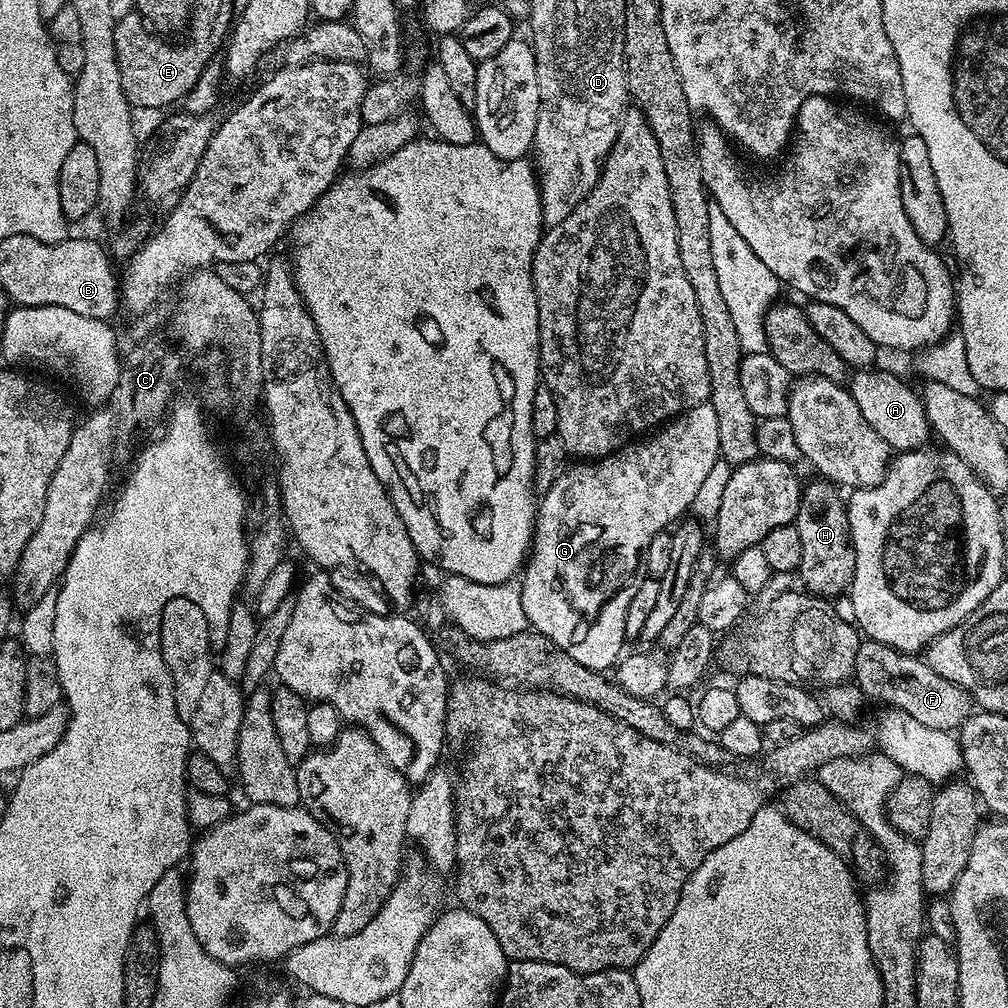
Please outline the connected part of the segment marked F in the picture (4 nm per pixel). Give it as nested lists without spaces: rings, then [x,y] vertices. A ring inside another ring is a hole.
[[[877,640],[861,641],[853,677],[862,696],[872,697],[884,703],[884,706],[904,712],[934,730],[955,731],[974,710],[974,701],[969,693],[935,673],[927,661],[878,643]]]

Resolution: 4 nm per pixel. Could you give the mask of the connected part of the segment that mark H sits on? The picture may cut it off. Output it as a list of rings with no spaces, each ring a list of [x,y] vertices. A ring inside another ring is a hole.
[[[815,478],[803,485],[800,494],[800,509],[794,521],[802,537],[802,562],[798,580],[813,596],[833,598],[839,592],[849,591],[854,574],[854,546],[848,521],[849,509],[846,500],[840,497],[841,489],[823,478]]]

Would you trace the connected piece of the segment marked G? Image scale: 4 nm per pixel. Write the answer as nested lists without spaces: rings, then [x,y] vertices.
[[[709,402],[681,412],[659,430],[639,442],[625,444],[608,456],[565,467],[554,486],[539,497],[532,547],[522,569],[524,581],[518,584],[529,625],[566,650],[574,662],[582,662],[582,666],[595,672],[611,669],[621,655],[626,610],[630,610],[630,598],[634,598],[634,590],[640,585],[642,557],[650,546],[650,538],[675,525],[681,519],[679,516],[691,509],[706,474],[720,457],[718,414],[714,414],[714,406]]]

